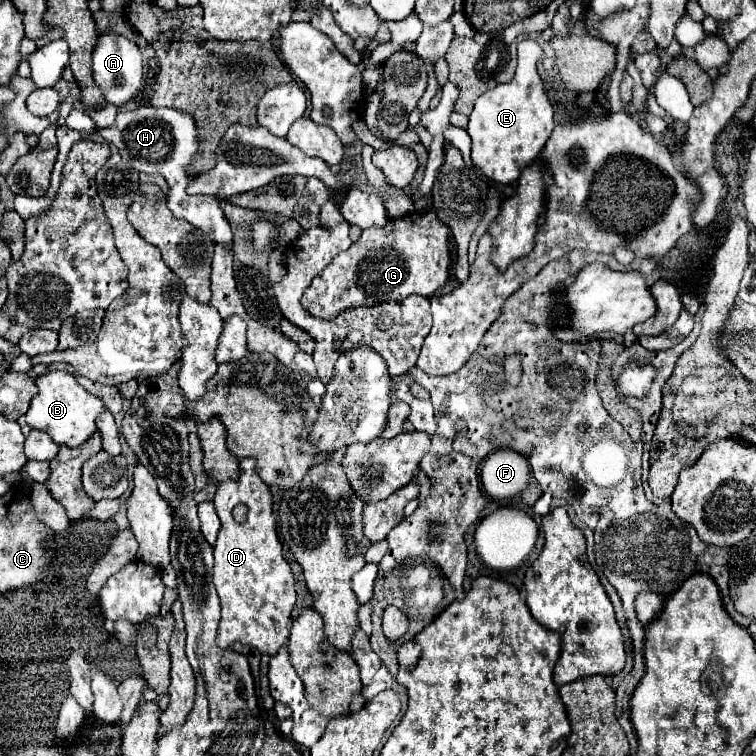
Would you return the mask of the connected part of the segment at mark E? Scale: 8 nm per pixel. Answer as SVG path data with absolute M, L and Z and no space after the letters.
M525 39L517 45L517 71L511 83L497 85L491 91L485 91L469 115L467 133L473 141L471 157L473 163L497 183L517 183L521 171L531 165L545 147L547 139L555 127L555 111L549 103L543 81L537 75L537 61L541 59L541 45Z

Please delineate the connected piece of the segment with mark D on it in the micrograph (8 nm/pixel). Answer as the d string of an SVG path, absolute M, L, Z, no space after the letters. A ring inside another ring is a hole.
M255 459L239 461L239 479L219 483L213 503L221 519L213 571L213 583L221 599L217 645L227 649L235 641L241 641L271 657L289 639L291 611L295 605L295 579L277 537L271 491L255 473ZM239 503L249 509L245 523L237 523L231 515L233 507Z

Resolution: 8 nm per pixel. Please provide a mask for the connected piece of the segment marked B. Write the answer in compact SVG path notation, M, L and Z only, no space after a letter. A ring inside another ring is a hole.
M49 371L49 373L37 377L35 385L39 389L39 393L31 399L29 411L25 413L27 423L31 425L31 429L47 431L49 437L57 445L69 445L69 447L83 445L97 431L95 419L105 409L105 405L101 403L101 399L87 393L75 381L75 377L71 373L67 373L67 371Z

